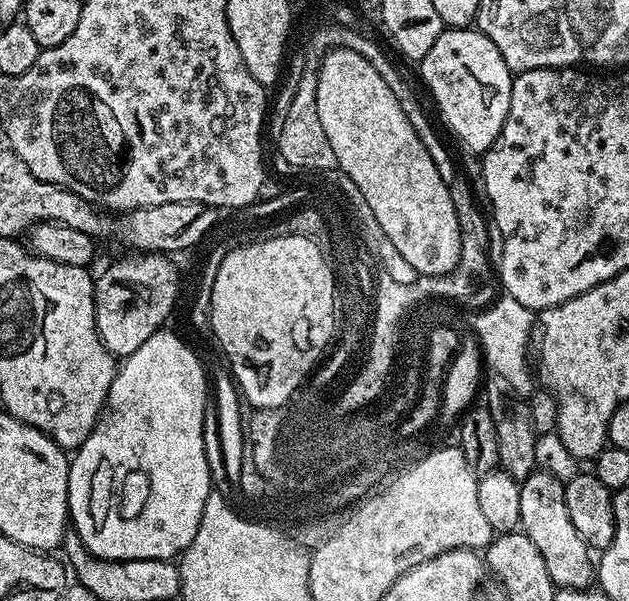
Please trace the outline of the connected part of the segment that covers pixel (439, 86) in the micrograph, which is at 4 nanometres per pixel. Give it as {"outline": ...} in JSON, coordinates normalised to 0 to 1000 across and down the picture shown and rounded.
{"outline":[[[760,45],[706,47],[695,72],[682,78],[682,92],[665,103],[663,115],[723,228],[749,255],[766,258],[793,231],[809,191],[809,165],[816,123],[797,98],[797,85]]]}

